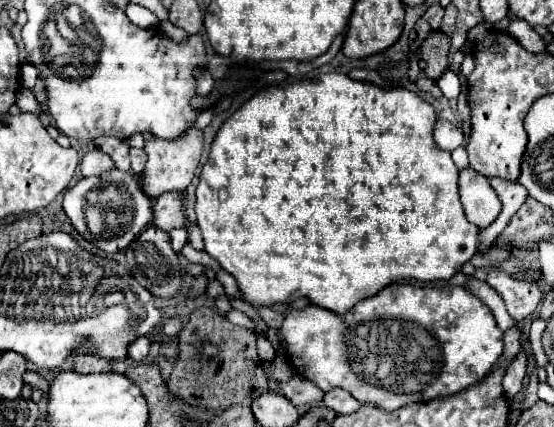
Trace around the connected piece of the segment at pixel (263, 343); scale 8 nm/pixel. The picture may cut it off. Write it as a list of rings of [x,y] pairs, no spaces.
[[[259,335],[257,337],[257,351],[259,351],[259,359],[261,361],[271,361],[275,357],[275,349],[273,345],[267,341],[265,335]]]

